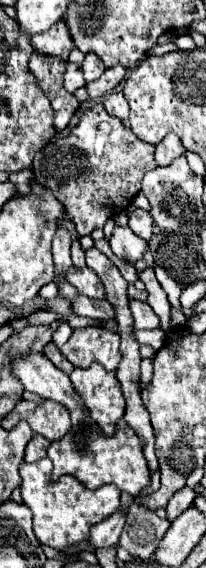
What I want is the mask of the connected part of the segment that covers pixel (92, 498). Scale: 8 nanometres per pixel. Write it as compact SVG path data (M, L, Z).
M48 458L32 464L26 462L20 464L20 476L22 476L20 492L24 504L32 510L36 538L46 546L62 550L66 546L88 540L90 528L112 516L120 508L120 490L112 484L102 486L98 490L90 490L70 474L64 474L54 482L50 468L52 462Z

